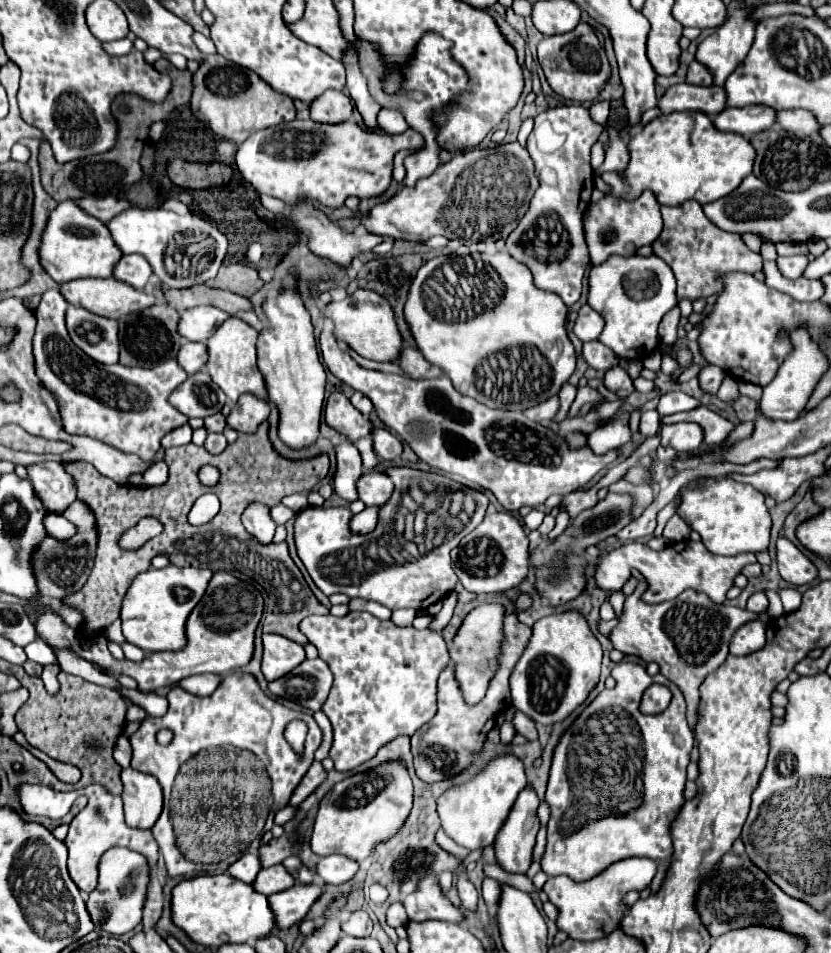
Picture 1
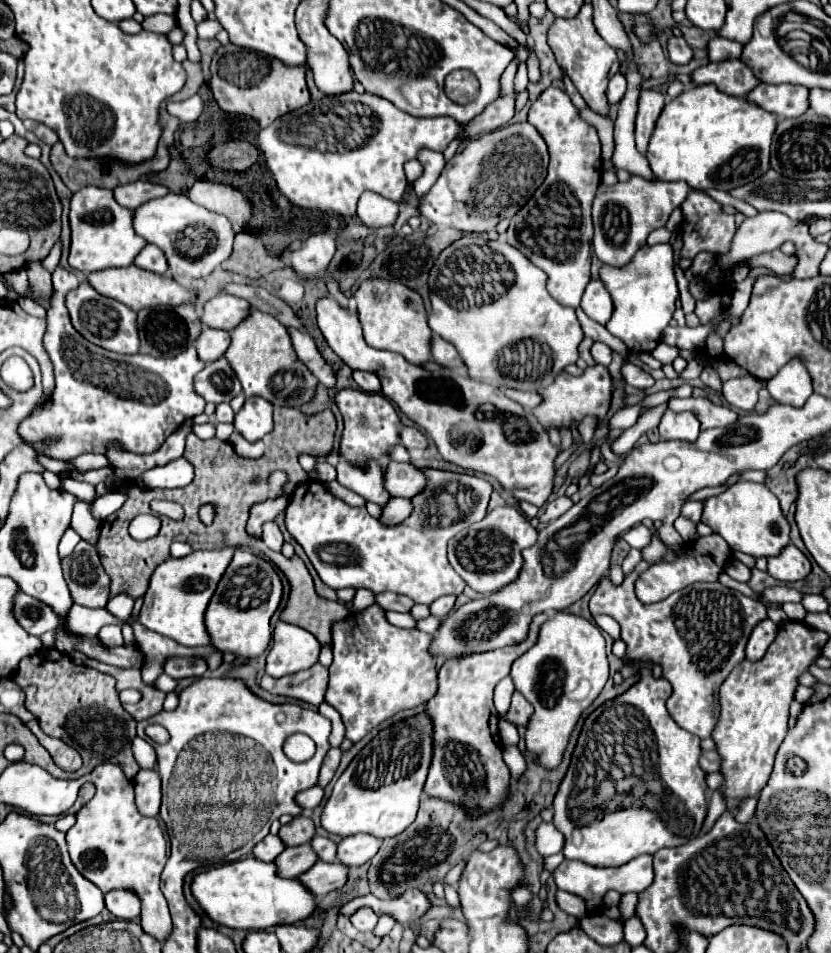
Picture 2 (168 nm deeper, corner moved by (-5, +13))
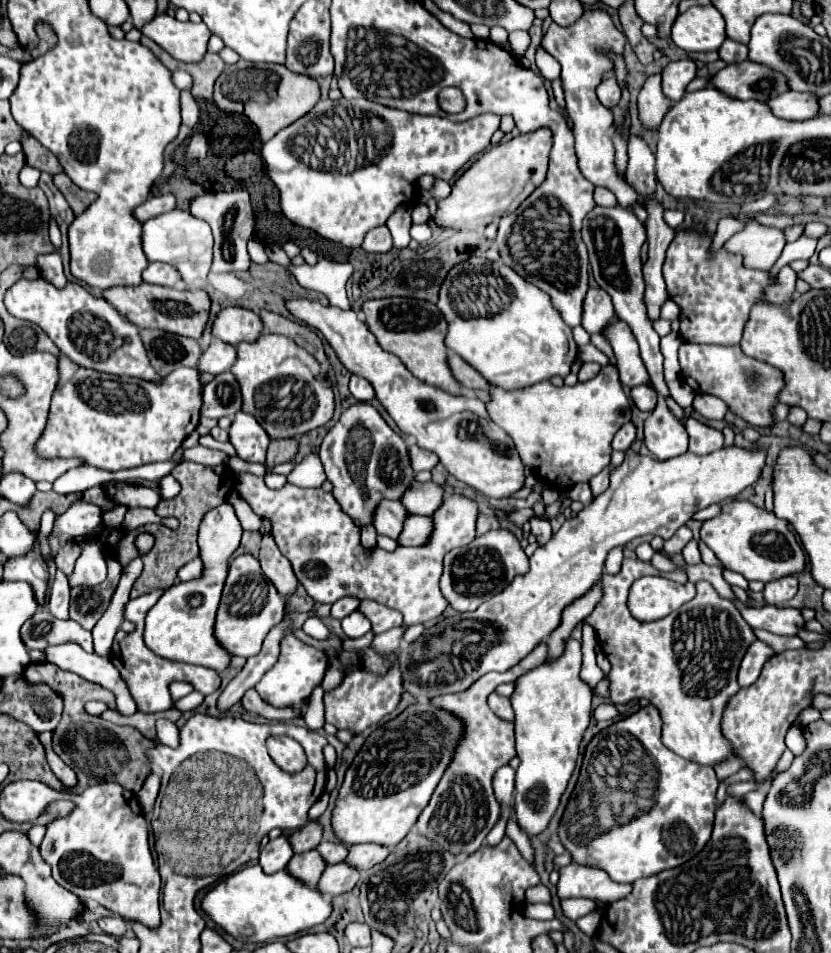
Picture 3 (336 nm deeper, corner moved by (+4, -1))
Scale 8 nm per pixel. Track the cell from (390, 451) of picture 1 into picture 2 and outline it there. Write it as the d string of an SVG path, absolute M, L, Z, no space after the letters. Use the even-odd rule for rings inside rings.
M403 426L403 428L401 428L401 444L403 444L405 448L425 448L425 446L427 446L427 438L423 436L421 430Z

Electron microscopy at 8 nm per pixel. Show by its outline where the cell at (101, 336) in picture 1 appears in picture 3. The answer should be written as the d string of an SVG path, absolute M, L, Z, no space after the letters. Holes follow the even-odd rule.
M42 276L36 280L22 278L6 290L4 304L12 316L38 324L60 352L78 366L112 376L134 376L148 382L162 382L162 376L156 374L148 362L148 352L144 350L138 328L120 316L104 298L90 294L78 282L68 282L64 288L56 290L56 286Z

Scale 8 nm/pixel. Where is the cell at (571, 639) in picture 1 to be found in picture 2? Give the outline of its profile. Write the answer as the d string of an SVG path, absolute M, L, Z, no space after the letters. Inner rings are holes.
M555 612L541 626L537 644L513 662L511 678L515 690L535 708L527 724L527 748L529 752L539 752L539 764L551 770L561 762L563 750L581 712L597 698L609 678L605 638L601 630L583 616Z

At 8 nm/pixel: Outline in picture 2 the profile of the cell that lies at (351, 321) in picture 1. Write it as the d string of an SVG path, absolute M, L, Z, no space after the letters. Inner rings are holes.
M369 278L355 290L357 316L361 320L365 342L377 350L389 350L405 356L413 364L429 360L431 330L427 326L427 312L421 296L397 280Z

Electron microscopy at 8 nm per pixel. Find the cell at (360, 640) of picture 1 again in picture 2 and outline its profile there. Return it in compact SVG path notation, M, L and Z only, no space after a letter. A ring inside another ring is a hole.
M371 604L365 610L339 620L339 624L333 624L333 664L329 666L329 688L325 700L341 714L347 740L357 744L387 718L401 710L427 704L431 696L437 694L437 658L429 652L429 640L433 640L433 634L389 624L385 610L381 610L379 604Z

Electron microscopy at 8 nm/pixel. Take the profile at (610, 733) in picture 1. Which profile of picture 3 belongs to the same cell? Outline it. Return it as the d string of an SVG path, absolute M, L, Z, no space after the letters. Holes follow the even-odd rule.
M652 704L640 708L636 714L612 724L610 728L594 736L594 740L586 748L576 790L566 806L558 828L558 836L564 848L572 854L574 862L602 868L614 882L632 884L640 878L676 868L694 858L700 850L704 850L706 842L712 836L718 790L714 768L686 762L684 758L668 750L662 744L660 736L662 718ZM628 792L634 794L634 806L626 812L624 802Z

